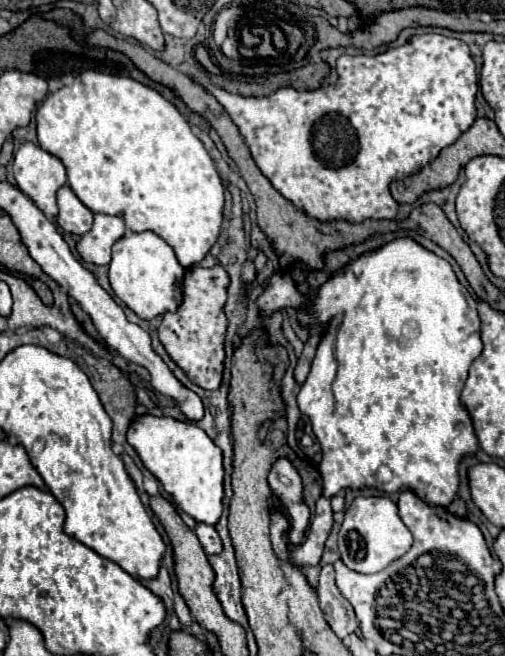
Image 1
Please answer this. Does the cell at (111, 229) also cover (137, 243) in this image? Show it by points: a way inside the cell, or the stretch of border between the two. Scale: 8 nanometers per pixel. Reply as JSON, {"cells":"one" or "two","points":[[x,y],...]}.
{"cells":"two","points":[[108,268],[112,261],[112,248],[114,244],[122,236],[125,236],[127,231]]}

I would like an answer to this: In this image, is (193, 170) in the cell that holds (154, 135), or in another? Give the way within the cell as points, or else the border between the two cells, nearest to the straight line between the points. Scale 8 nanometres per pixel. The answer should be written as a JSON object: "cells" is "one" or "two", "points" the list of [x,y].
{"cells":"one","points":[[178,153]]}

